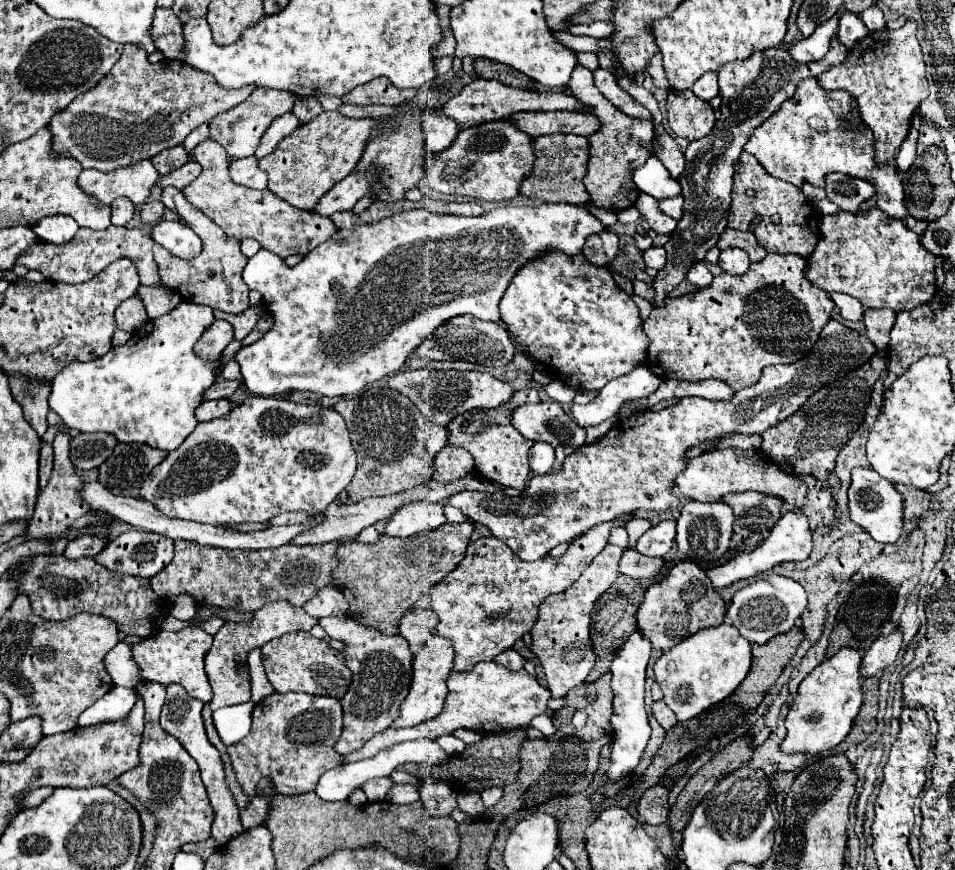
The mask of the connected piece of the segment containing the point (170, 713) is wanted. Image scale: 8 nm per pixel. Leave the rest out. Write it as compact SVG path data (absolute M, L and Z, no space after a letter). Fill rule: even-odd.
M167 687L167 695L165 695L165 705L161 709L161 727L171 733L175 739L179 739L179 743L185 747L185 751L197 761L199 769L201 769L201 777L203 777L203 785L207 789L213 813L215 813L215 821L213 821L213 833L211 837L219 841L219 845L229 843L231 839L235 839L235 835L243 833L243 827L239 823L239 809L237 803L233 799L233 793L225 781L225 767L221 761L221 753L211 745L211 741L207 739L205 727L203 727L203 719L201 719L201 709L203 703L197 699L191 699L183 687Z

